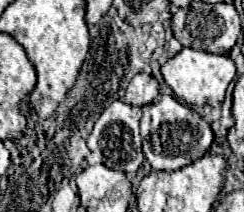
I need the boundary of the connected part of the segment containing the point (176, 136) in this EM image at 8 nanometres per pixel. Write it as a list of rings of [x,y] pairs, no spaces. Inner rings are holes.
[[[161,96],[157,102],[143,106],[141,112],[143,112],[141,116],[143,154],[153,170],[165,170],[165,172],[179,170],[193,162],[189,156],[191,142],[197,142],[199,150],[201,146],[209,148],[213,142],[213,130],[209,122],[203,116],[199,116],[193,108],[179,104],[173,96]]]

